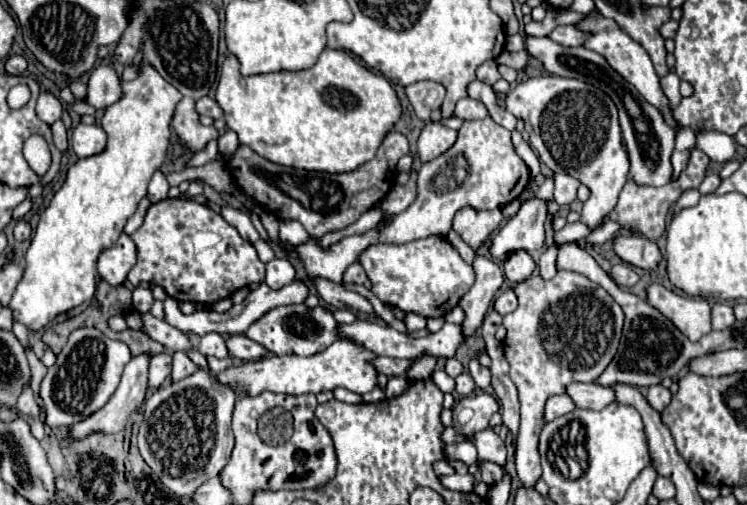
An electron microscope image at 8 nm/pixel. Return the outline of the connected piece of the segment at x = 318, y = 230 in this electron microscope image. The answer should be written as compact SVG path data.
M389 132L371 162L345 174L325 174L307 170L299 172L295 168L273 164L243 144L231 156L227 166L237 186L251 200L255 200L259 206L265 206L265 210L277 216L279 220L299 220L311 236L319 238L327 232L341 230L347 224L353 224L363 212L367 212L375 202L385 196L385 192L391 190L397 160L403 154L409 154L407 138L399 132Z

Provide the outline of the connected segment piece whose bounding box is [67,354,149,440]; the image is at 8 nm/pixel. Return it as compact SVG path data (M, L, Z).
M147 354L135 356L135 358L127 364L127 368L125 368L125 372L123 372L123 376L121 376L121 384L119 384L119 388L115 390L115 396L111 396L111 400L109 400L99 412L95 412L95 414L91 414L87 420L83 420L83 422L71 426L69 432L67 432L67 438L81 440L81 438L85 438L85 436L89 436L89 434L93 434L93 432L103 432L103 434L117 434L117 432L121 432L121 430L125 428L125 424L127 424L127 420L129 420L129 416L131 416L131 412L139 410L139 406L141 406L143 400L145 400L145 392L147 392L147 364L149 364L149 356L147 356Z

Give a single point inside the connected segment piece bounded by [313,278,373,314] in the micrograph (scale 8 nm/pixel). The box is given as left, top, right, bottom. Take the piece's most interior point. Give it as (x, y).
(335, 295)

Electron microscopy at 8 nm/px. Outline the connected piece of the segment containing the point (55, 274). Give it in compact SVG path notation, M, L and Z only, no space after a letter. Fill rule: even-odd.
M147 66L139 72L135 80L121 82L121 88L123 88L123 98L105 110L105 116L101 122L103 130L109 136L105 152L101 152L99 156L77 160L69 168L65 184L53 196L45 212L41 214L37 230L31 238L31 246L25 254L23 280L19 282L9 302L9 308L13 310L13 320L25 324L29 332L43 330L59 314L83 302L89 302L93 298L95 286L97 286L95 264L97 264L99 254L117 242L127 218L137 210L139 200L147 194L147 184L151 180L151 174L161 168L167 156L171 116L173 116L175 104L181 100L179 90L173 88L169 82L165 82L159 76L159 72Z

